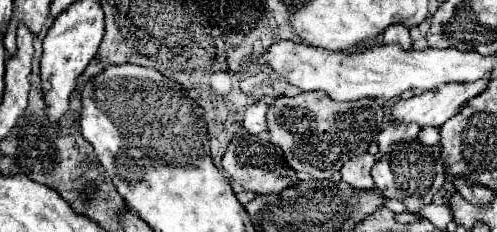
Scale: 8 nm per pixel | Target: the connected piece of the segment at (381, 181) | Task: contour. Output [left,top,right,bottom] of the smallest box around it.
[372,140,446,212]

